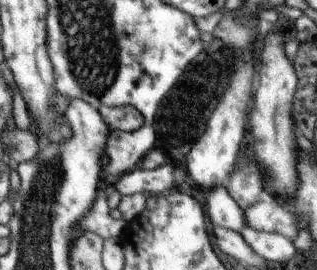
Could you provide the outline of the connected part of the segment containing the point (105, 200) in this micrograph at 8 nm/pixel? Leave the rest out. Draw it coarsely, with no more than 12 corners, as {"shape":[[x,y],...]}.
{"shape":[[102,182],[94,207],[82,221],[84,232],[118,239],[128,222],[110,216],[108,191]]}

